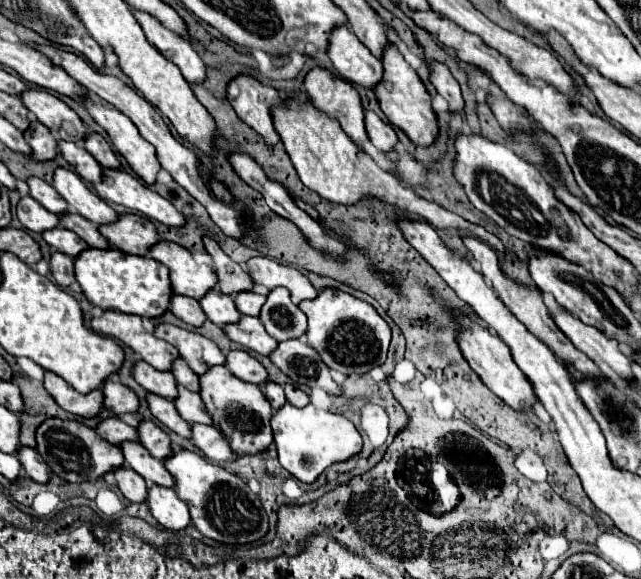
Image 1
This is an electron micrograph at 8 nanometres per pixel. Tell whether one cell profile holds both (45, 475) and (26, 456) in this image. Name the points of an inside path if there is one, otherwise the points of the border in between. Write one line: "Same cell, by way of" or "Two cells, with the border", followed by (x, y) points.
Same cell, by way of (36, 466)

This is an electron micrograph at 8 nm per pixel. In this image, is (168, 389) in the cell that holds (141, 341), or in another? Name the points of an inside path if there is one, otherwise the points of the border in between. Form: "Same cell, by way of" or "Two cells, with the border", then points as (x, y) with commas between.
Two cells, with the border (140, 360), (146, 361), (149, 365), (152, 365), (155, 369), (157, 369), (157, 371), (172, 372)

